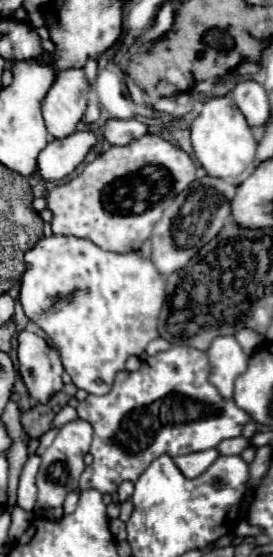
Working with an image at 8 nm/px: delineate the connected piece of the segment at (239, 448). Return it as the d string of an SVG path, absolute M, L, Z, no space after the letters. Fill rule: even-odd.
M236 436L236 438L230 438L230 440L222 440L218 444L218 452L222 456L238 456L242 454L246 448L250 446L250 440L244 438L244 436Z

